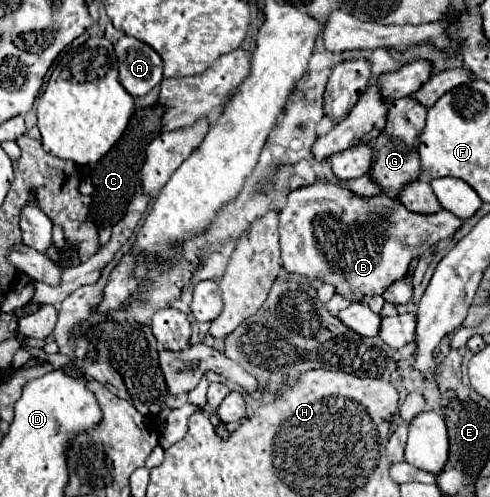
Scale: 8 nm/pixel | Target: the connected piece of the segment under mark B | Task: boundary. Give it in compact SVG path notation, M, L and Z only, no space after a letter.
M317 180L311 186L293 190L287 196L287 204L279 214L281 258L287 272L307 276L309 280L321 278L323 282L333 284L337 294L357 302L363 296L383 294L383 290L395 280L405 278L413 258L429 250L429 246L437 244L439 240L451 238L461 228L461 224L463 222L447 210L439 210L437 214L415 214L409 212L399 200L391 200L385 194L363 200L343 186Z

